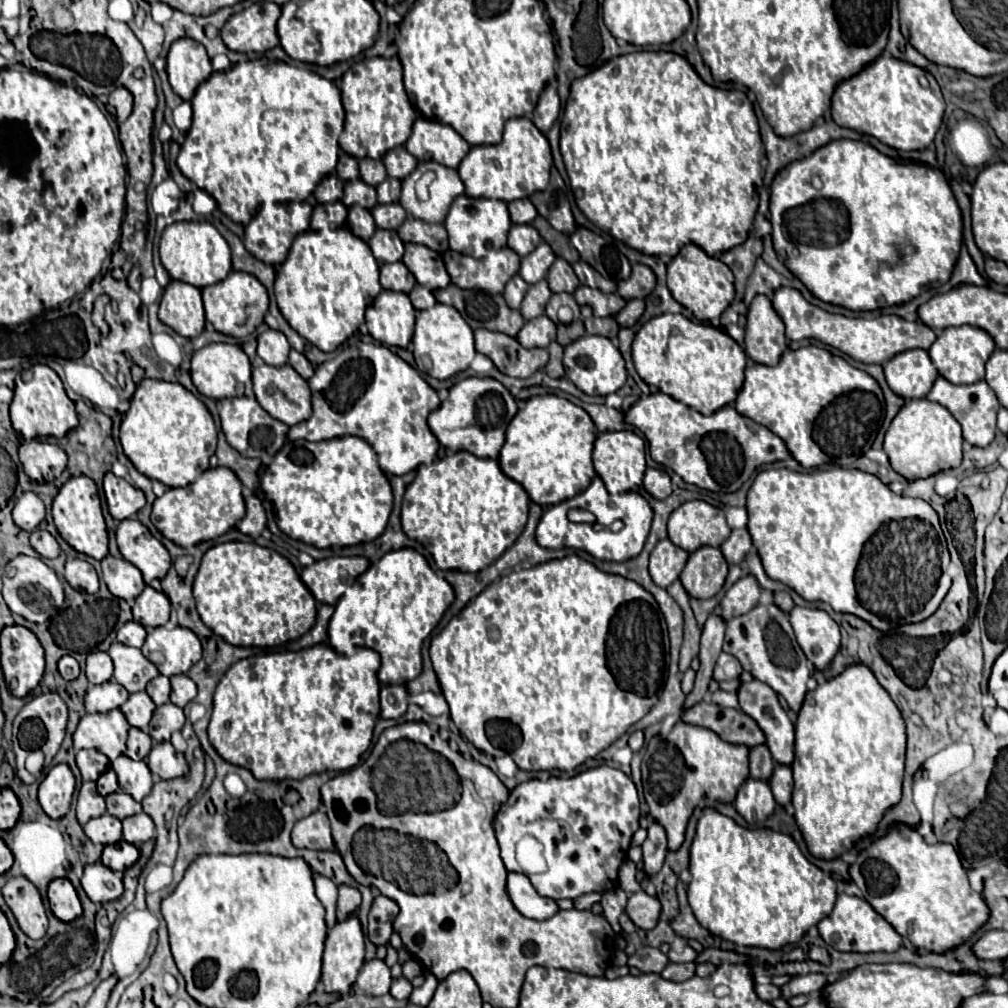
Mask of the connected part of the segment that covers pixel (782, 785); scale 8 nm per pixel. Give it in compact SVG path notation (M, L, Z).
M775 765L773 777L769 781L773 797L777 805L785 807L791 803L791 791L793 791L793 779L791 779L791 769L785 765Z

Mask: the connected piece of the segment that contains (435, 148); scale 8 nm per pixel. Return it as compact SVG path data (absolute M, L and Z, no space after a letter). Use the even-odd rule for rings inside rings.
M417 117L405 147L417 161L437 159L437 163L445 163L445 167L453 169L459 167L461 159L471 149L469 143L453 127L429 121L425 117Z

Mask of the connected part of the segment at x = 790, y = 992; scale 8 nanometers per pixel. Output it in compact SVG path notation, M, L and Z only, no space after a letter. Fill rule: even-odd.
M809 973L809 975L803 975L803 977L791 977L791 981L781 987L781 997L791 999L795 995L819 993L825 987L825 983L827 983L827 979L821 973Z

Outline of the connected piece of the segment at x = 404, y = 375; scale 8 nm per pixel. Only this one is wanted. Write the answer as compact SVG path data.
M359 343L319 365L309 379L313 415L289 429L289 439L323 441L343 435L365 439L379 455L387 475L405 475L437 455L439 441L427 425L427 415L439 407L437 393L401 357L377 343Z

